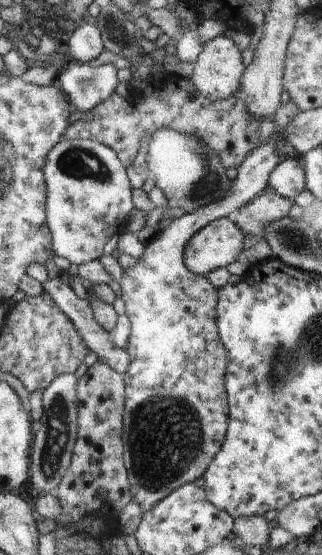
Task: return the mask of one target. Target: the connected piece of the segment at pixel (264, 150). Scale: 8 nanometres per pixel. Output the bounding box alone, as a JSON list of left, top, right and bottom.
[119,130,280,513]

